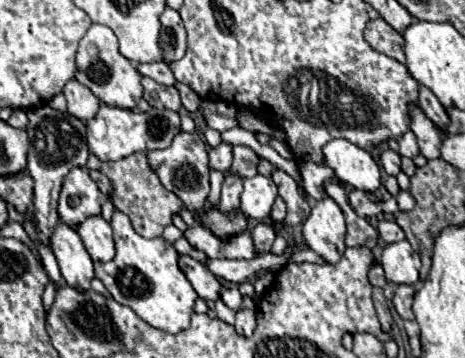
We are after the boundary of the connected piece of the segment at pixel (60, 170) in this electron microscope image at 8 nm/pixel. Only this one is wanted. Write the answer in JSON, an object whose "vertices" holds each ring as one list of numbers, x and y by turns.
{"vertices":[[49,104,37,106,37,108,29,108,27,110,27,118,29,118,29,126,27,126,27,134,29,134,29,164,27,170,31,174,31,178,35,180,35,198,33,198,33,206,35,206,35,220,37,220,37,230,39,236,45,244,49,244,49,236,59,220,57,214,57,200,59,200,59,190,63,184,63,178,67,176,67,172,73,166,85,166,87,164,87,142,85,142,85,124,67,114,67,112,59,112,53,110]]}

